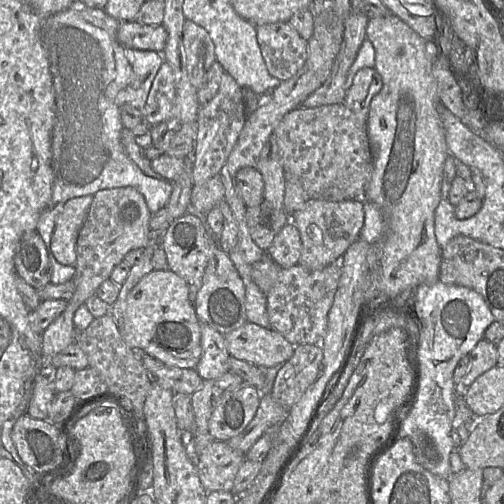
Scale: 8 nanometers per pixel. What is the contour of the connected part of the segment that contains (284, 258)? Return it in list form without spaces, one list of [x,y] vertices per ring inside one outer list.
[[[292,220],[275,236],[266,253],[281,268],[290,268],[299,264],[302,241]]]

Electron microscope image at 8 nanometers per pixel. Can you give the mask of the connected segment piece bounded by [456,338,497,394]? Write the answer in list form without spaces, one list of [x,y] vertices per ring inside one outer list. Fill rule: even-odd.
[[[485,338],[477,343],[469,355],[468,370],[456,385],[456,394],[463,393],[477,377],[497,365],[497,346]]]

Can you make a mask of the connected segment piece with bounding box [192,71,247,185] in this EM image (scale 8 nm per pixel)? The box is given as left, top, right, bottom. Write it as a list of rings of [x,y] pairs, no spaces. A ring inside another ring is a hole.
[[[224,71],[218,92],[204,105],[197,114],[197,135],[193,150],[193,184],[201,185],[208,179],[219,175],[246,122],[247,115],[242,95],[242,88],[234,78]]]

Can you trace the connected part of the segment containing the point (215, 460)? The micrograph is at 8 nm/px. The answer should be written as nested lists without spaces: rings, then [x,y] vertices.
[[[212,440],[199,454],[197,470],[206,493],[231,491],[246,454],[234,450],[226,441]]]

